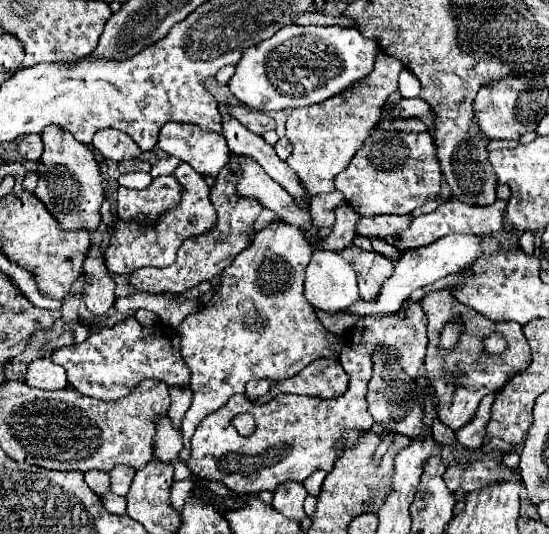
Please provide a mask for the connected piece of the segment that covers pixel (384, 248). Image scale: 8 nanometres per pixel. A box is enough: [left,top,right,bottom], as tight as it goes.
[370,238,400,260]

